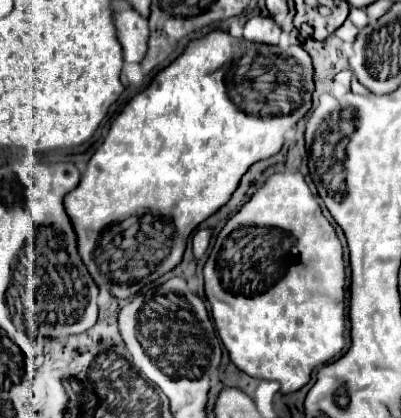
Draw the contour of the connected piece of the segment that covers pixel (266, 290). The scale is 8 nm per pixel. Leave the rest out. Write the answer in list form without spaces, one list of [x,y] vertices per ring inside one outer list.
[[[300,172],[268,178],[242,210],[226,222],[204,266],[204,280],[216,330],[230,360],[248,376],[276,380],[280,382],[280,392],[290,394],[310,382],[316,366],[328,364],[342,354],[346,346],[346,266],[342,244]]]

